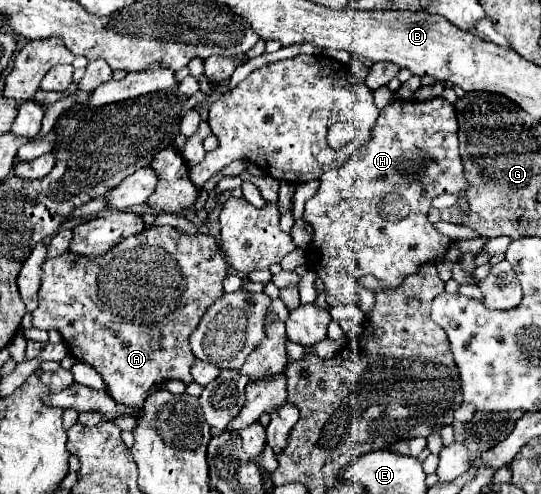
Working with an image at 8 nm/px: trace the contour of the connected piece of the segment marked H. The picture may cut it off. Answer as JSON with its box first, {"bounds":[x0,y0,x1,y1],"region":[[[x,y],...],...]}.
{"bounds":[304,97,468,307],"region":[[[436,97],[436,99],[430,99],[430,101],[394,101],[392,105],[384,107],[380,117],[376,119],[374,127],[372,127],[372,137],[366,145],[358,147],[350,157],[348,161],[338,167],[338,169],[332,169],[332,171],[326,171],[322,177],[320,177],[320,189],[318,193],[306,203],[306,211],[304,211],[304,219],[312,225],[314,229],[314,237],[312,237],[312,243],[308,245],[308,265],[316,271],[316,275],[322,279],[322,283],[326,285],[326,301],[330,307],[336,307],[336,305],[348,305],[348,303],[354,303],[358,299],[358,289],[356,289],[356,283],[362,275],[374,275],[378,277],[382,283],[390,285],[390,287],[398,287],[408,275],[416,273],[422,265],[430,263],[432,259],[436,259],[436,255],[440,253],[446,253],[446,249],[450,247],[450,237],[446,235],[440,235],[436,231],[436,227],[428,221],[428,209],[432,207],[432,199],[442,195],[442,193],[462,193],[468,189],[468,181],[464,177],[464,167],[462,167],[462,159],[460,159],[460,153],[458,153],[458,121],[456,121],[456,109],[452,103],[448,103],[444,97]]]}

